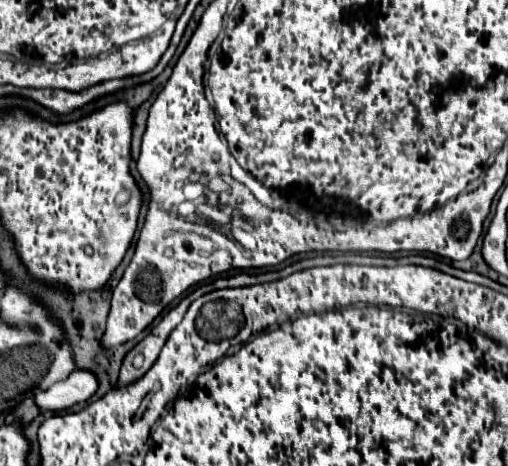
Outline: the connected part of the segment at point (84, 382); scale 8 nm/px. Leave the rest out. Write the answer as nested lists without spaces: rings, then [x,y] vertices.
[[[73,371],[67,379],[35,395],[35,405],[43,411],[65,411],[73,403],[87,401],[97,389],[97,379],[89,371]]]

